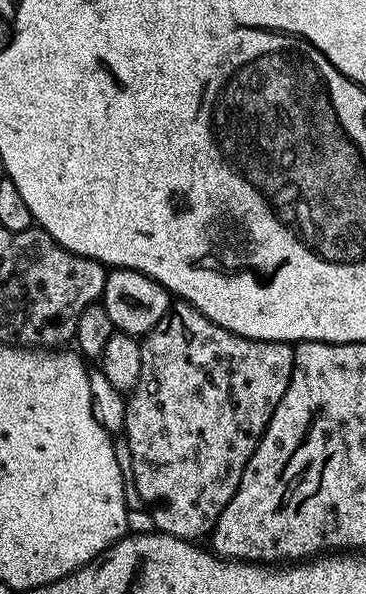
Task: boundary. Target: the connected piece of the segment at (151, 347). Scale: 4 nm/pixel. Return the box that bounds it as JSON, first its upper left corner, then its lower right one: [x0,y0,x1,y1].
[124,300,294,540]

